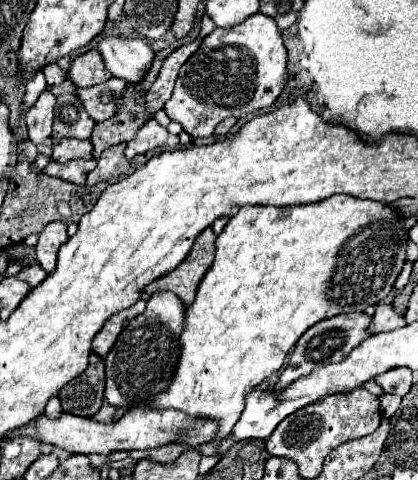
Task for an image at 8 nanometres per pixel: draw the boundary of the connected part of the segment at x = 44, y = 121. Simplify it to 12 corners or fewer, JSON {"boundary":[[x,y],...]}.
{"boundary":[[45,90],[25,112],[29,140],[51,136],[55,96]]}

